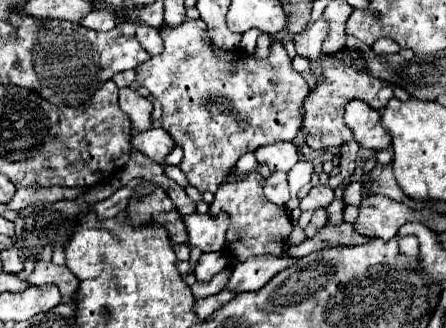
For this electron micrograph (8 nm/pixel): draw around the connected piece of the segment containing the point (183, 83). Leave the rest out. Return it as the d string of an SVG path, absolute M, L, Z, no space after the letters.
M186 19L180 27L162 27L164 51L138 65L136 79L162 105L160 121L184 151L178 167L188 183L200 193L214 193L242 153L296 137L302 127L300 105L310 87L294 71L280 41L272 43L266 59L254 59L242 51L218 51L204 33L202 19Z

